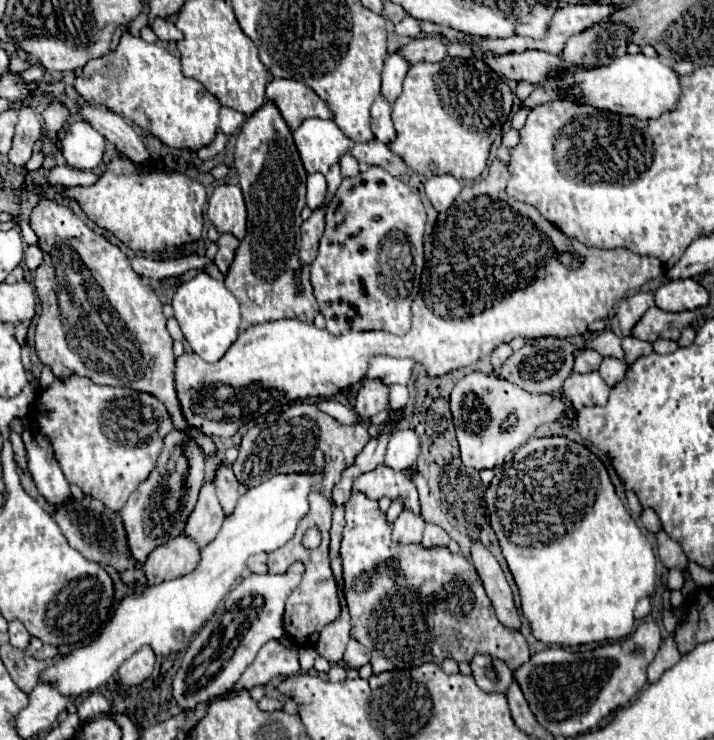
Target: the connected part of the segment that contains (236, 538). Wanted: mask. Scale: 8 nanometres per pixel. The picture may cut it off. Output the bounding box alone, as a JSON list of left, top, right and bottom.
[41,474,321,696]

